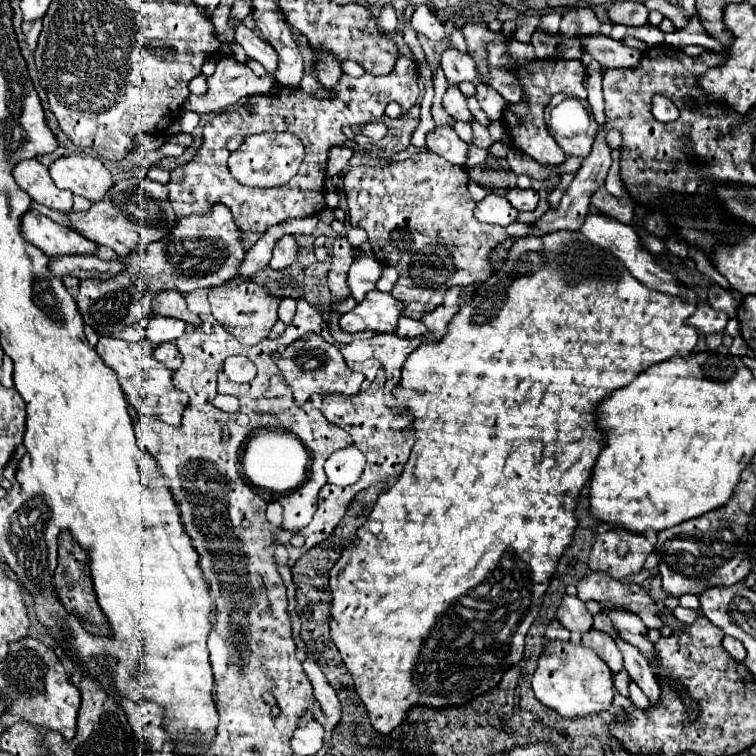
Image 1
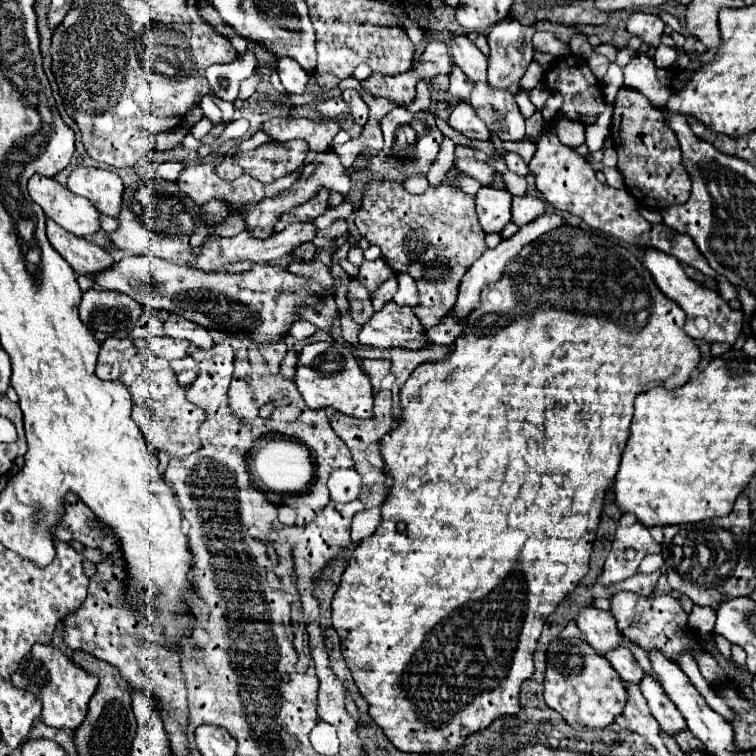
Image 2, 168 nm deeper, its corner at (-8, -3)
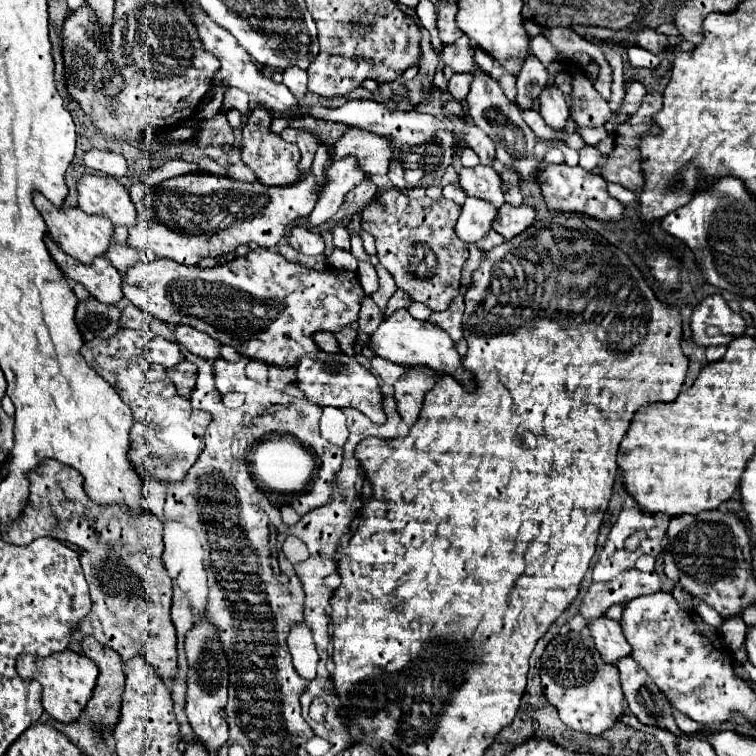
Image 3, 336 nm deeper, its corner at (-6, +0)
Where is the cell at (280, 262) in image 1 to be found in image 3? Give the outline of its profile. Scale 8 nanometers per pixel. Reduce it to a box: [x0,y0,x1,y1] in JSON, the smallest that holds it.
[290,227,324,255]

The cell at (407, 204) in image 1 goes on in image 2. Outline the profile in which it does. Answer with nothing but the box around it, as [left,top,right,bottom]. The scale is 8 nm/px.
[354,170,486,328]

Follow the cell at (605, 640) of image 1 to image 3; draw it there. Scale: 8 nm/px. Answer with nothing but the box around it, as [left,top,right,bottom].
[616,657,680,733]

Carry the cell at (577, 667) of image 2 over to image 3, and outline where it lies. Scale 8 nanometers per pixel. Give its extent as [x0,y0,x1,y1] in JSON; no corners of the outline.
[540,631,624,735]

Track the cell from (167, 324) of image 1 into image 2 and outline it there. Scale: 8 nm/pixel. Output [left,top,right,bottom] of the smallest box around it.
[148,336,190,360]

